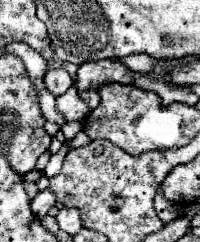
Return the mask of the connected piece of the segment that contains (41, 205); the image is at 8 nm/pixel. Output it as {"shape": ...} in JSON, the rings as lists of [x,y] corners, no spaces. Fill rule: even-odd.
{"shape":[[[46,188],[46,190],[42,190],[42,192],[38,192],[34,196],[34,200],[32,200],[32,212],[42,220],[54,204],[56,204],[56,196],[54,196],[54,192],[50,188]]]}

